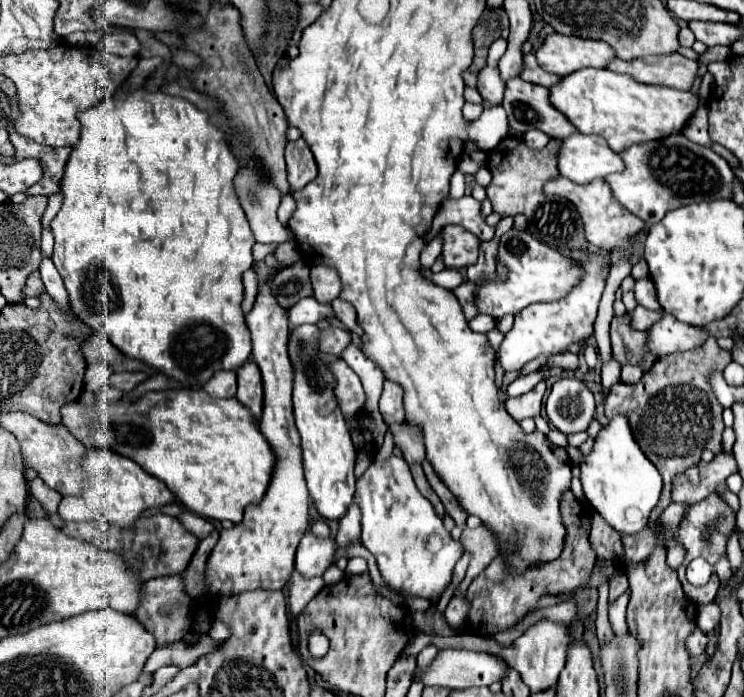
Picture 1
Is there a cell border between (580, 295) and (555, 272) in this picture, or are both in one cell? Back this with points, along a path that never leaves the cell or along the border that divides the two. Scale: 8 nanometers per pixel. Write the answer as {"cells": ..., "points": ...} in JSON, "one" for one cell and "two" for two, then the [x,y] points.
{"cells":"two","points":[[515,316],[522,309],[530,305],[561,301],[561,298],[567,297],[567,294],[582,281],[583,267],[581,266],[581,261]]}

